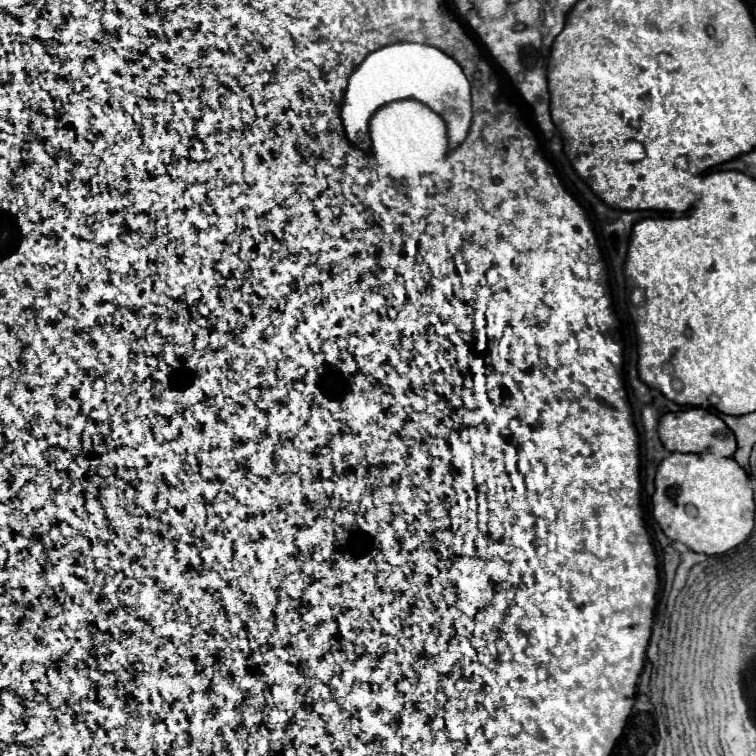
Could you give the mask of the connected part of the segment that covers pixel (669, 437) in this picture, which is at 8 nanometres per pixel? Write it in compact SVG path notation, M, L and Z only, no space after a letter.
M687 408L677 414L669 412L659 420L659 438L669 452L711 452L715 456L733 456L735 436L727 424L705 408Z

